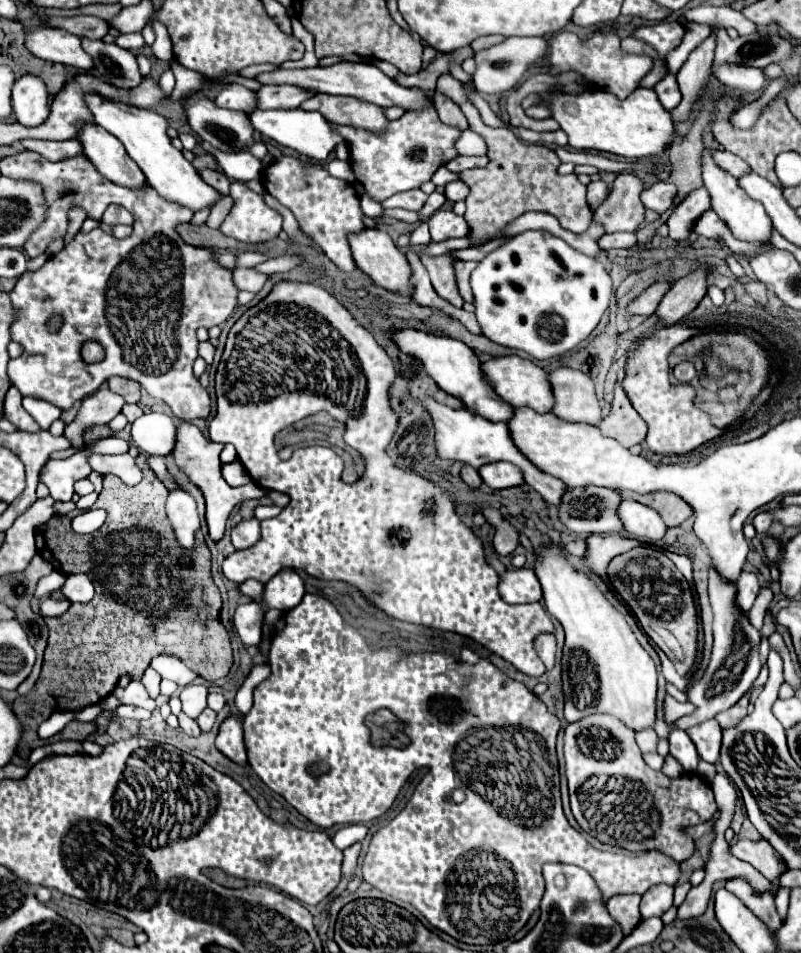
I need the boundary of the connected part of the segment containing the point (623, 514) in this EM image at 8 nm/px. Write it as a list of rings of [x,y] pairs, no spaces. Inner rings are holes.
[[[621,501],[617,507],[617,515],[623,523],[623,529],[631,537],[643,537],[643,539],[663,539],[667,525],[663,523],[661,515],[657,511],[637,503],[637,501]]]

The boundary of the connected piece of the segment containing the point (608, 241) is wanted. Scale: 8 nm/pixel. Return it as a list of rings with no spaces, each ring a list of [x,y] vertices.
[[[607,233],[599,239],[599,247],[609,251],[609,249],[627,249],[637,243],[635,233]]]

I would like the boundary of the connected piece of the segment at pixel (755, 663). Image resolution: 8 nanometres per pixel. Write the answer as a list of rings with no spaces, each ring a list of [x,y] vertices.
[[[715,569],[709,573],[709,599],[711,607],[715,613],[713,621],[713,649],[711,649],[711,661],[703,673],[703,677],[697,683],[691,683],[687,687],[687,699],[689,703],[695,705],[695,711],[687,717],[681,717],[677,721],[679,729],[689,729],[693,725],[699,725],[707,719],[713,719],[717,713],[733,707],[753,685],[761,671],[761,661],[759,661],[759,641],[761,635],[757,629],[751,627],[747,615],[739,613],[735,609],[735,585],[725,583]]]

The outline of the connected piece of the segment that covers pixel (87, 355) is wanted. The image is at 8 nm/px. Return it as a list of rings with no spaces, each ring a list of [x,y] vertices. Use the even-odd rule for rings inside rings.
[[[87,341],[85,345],[83,345],[83,359],[89,363],[95,363],[95,361],[99,361],[103,357],[103,347],[99,345],[99,343],[95,343],[95,341]]]

